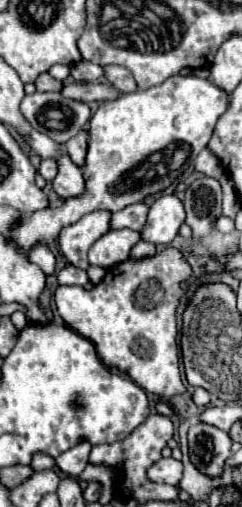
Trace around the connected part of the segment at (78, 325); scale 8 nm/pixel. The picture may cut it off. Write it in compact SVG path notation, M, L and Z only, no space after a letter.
M166 247L164 251L158 251L150 257L128 259L124 263L110 267L102 283L98 283L90 291L86 291L80 285L58 287L54 293L54 301L56 301L60 317L68 323L68 327L96 345L98 357L104 361L106 367L128 373L130 379L144 391L150 391L160 397L172 397L172 395L184 393L184 385L182 385L180 369L178 369L176 309L184 295L182 283L186 283L190 275L192 275L192 267L188 265L186 257L178 249Z

